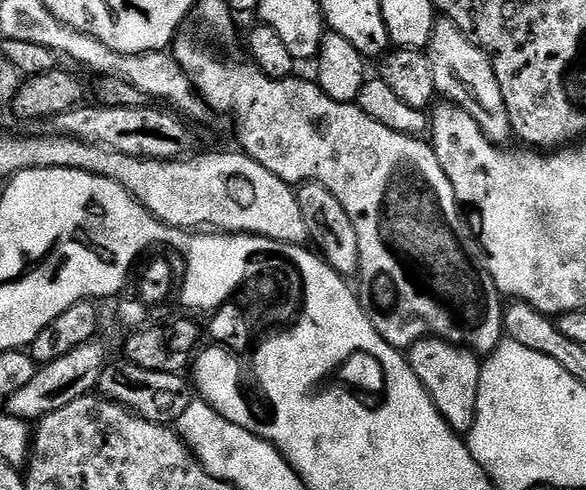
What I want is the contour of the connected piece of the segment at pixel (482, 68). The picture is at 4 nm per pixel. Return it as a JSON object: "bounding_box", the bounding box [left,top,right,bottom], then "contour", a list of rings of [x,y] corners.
{"bounding_box":[430,18,507,119],"contour":[[[439,18],[431,33],[430,45],[433,55],[434,84],[439,92],[454,86],[459,80],[473,93],[481,109],[494,119],[506,119],[507,107],[502,93],[501,83],[498,81],[495,62],[479,44],[469,40],[470,37],[458,29],[451,18]]]}

